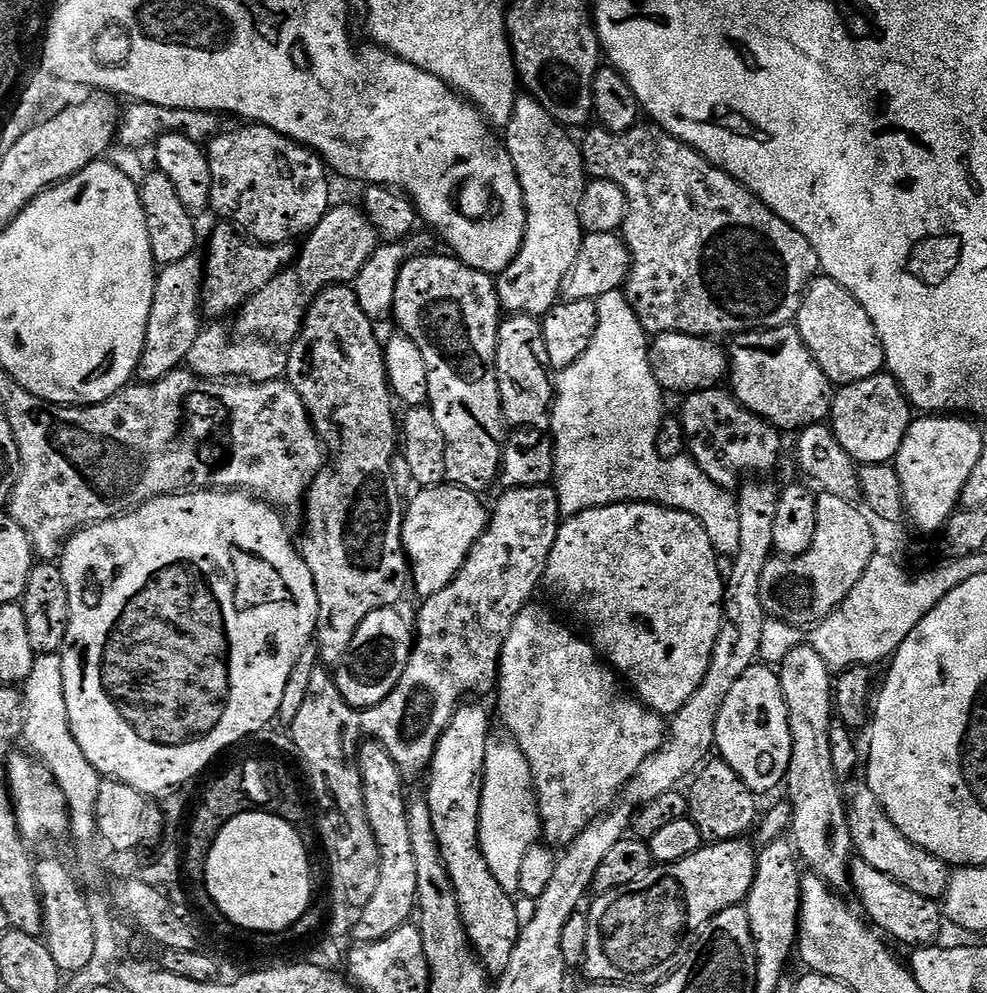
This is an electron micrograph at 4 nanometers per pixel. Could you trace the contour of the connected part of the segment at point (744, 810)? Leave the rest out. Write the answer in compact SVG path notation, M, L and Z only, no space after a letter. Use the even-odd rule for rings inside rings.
M719 758L709 759L691 777L686 788L686 795L688 797L688 816L694 822L694 826L698 826L701 841L708 844L739 840L745 834L753 831L758 820L757 793L750 791L746 782L742 782L742 778L738 778L735 770Z

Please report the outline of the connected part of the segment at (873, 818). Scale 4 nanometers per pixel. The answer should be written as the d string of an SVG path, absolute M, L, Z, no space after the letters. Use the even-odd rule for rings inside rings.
M867 783L852 784L849 788L847 785L846 807L855 855L861 856L867 864L874 866L874 870L879 870L882 874L886 874L886 878L894 878L894 882L906 886L906 890L914 890L914 894L922 894L922 898L939 901L943 897L944 892L948 888L949 865L938 859L934 854L922 850L922 846L912 844L910 838L906 838L906 834L902 834L902 830L898 830L898 826L894 826L894 822L886 814L884 807L878 802L874 790L870 790Z

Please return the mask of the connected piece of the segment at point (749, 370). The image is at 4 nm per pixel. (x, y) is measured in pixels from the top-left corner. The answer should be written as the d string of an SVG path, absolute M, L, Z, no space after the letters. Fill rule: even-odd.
M795 326L742 332L731 337L729 344L730 391L746 410L791 434L812 424L823 424L831 417L834 385L822 374L822 366L818 366Z

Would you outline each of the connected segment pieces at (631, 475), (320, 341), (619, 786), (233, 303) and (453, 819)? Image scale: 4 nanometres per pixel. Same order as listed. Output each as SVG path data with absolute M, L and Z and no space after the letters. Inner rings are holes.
M623 291L602 294L595 301L598 330L594 334L594 342L590 342L590 350L586 350L574 366L563 369L554 380L556 394L550 417L550 435L556 446L554 487L561 517L576 516L582 510L601 508L607 504L626 504L633 500L640 500L643 504L661 504L698 518L706 534L710 534L716 553L721 557L734 558L740 545L736 496L708 478L691 455L664 460L656 449L660 422L666 412L666 396L654 378L654 370L650 370L649 333L645 332Z
M337 286L335 288L325 288L319 298L308 308L308 317L304 319L304 329L300 331L297 340L292 341L287 349L288 353L288 375L286 377L292 389L302 398L302 402L308 411L308 417L312 419L312 428L320 437L321 441L329 449L336 451L336 465L321 468L316 479L313 480L311 488L306 497L306 509L308 508L308 541L302 544L302 555L310 574L314 578L314 586L318 590L318 622L316 623L316 634L314 637L314 647L320 653L320 659L325 665L335 666L342 662L344 655L350 650L350 642L362 626L366 614L374 614L374 610L383 608L396 608L399 600L404 596L404 587L410 584L410 569L408 557L404 554L404 543L402 542L402 526L404 525L405 501L400 501L400 488L396 485L396 472L392 469L392 459L398 456L398 412L392 409L394 397L392 387L388 384L388 375L384 365L384 350L382 340L376 337L373 321L358 306L356 289L352 286Z
M529 602L520 611L518 618L514 618L510 634L502 646L498 673L500 720L508 727L507 735L516 741L532 771L532 787L536 789L536 805L540 807L543 839L545 841L548 839L552 844L560 844L559 846L567 846L575 842L578 834L582 834L582 830L586 830L586 826L590 826L605 815L617 803L618 797L623 793L624 787L630 782L632 775L664 745L666 739L665 717L640 703L635 695L629 694L627 691L624 693L620 689L621 681L618 679L617 673L608 667L591 643L583 635L580 636L575 636L566 625L559 624L546 609L539 608L536 602Z
M220 222L217 225L208 240L208 253L202 256L204 281L200 287L201 313L212 322L223 321L223 316L231 317L240 305L260 292L262 286L274 282L278 273L289 267L298 255L291 243L257 244L227 223Z
M472 702L461 703L457 708L434 750L434 758L426 773L426 799L430 822L434 824L434 834L438 838L440 861L446 866L446 874L452 883L468 942L485 969L499 974L510 962L510 954L514 954L522 915L512 901L515 899L498 886L498 878L494 878L480 849L480 803L490 735L487 710L480 704L468 703Z

